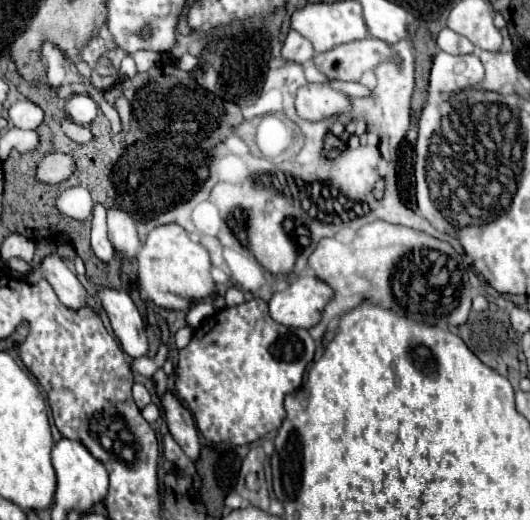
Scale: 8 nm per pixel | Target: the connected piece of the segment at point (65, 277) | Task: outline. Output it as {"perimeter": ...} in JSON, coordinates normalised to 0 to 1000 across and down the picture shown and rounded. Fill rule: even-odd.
{"perimeter":[[[100,487],[100,490],[81,494],[74,513],[51,533],[55,544],[70,544],[77,537],[89,537],[96,544],[96,552],[104,556],[119,587],[134,594],[172,587],[179,594],[179,579],[168,571],[168,563],[149,544],[142,525],[123,510],[123,502],[111,490]]]}

